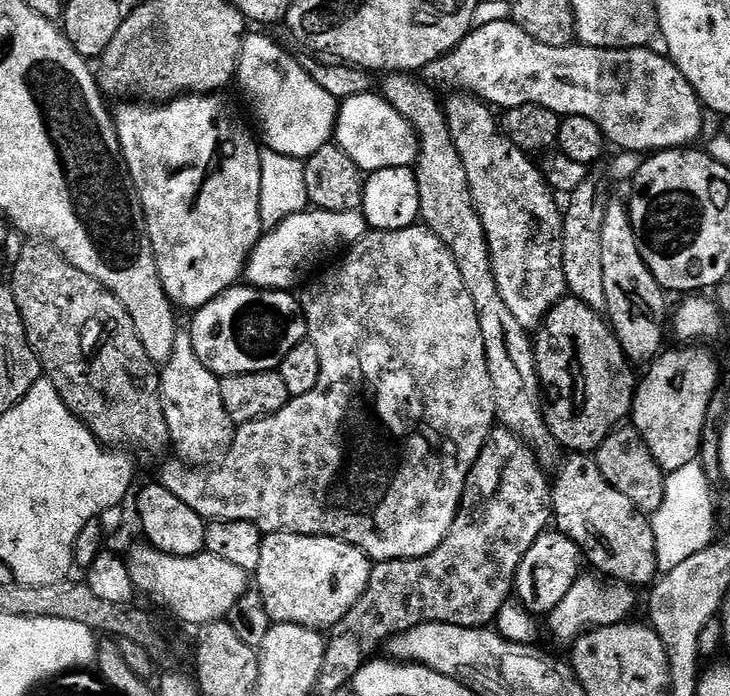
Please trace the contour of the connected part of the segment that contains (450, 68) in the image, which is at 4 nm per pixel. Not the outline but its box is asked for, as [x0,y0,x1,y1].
[426,18,706,154]

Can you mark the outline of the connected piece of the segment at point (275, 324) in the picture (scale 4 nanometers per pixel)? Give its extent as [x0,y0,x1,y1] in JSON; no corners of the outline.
[192,282,308,376]

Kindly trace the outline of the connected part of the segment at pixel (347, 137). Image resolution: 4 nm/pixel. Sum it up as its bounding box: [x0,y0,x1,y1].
[334,92,420,174]

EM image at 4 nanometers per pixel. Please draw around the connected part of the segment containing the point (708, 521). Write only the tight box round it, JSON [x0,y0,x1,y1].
[651,458,714,573]

